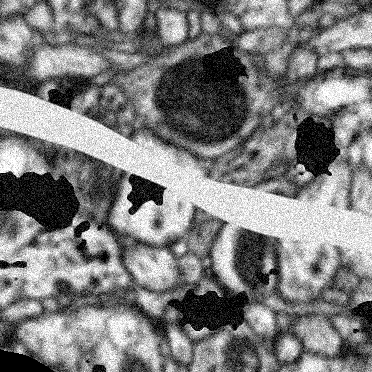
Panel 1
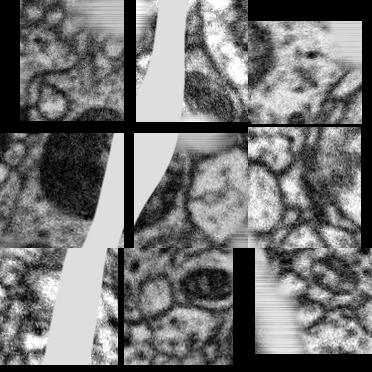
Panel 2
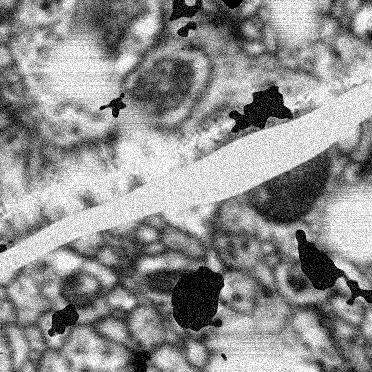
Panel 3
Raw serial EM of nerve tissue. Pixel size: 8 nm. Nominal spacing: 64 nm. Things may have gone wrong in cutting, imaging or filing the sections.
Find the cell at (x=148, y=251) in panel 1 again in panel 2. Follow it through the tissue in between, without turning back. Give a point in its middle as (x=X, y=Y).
(x=257, y=205)

